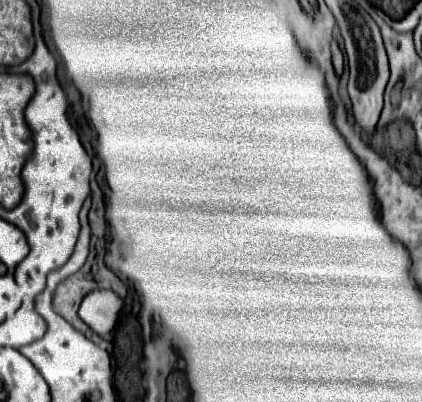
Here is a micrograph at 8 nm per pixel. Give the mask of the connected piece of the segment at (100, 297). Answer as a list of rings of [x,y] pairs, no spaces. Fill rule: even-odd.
[[[99,288],[95,292],[89,292],[79,308],[79,318],[99,336],[109,334],[119,318],[119,312],[123,310],[125,300],[117,296],[113,290]]]

